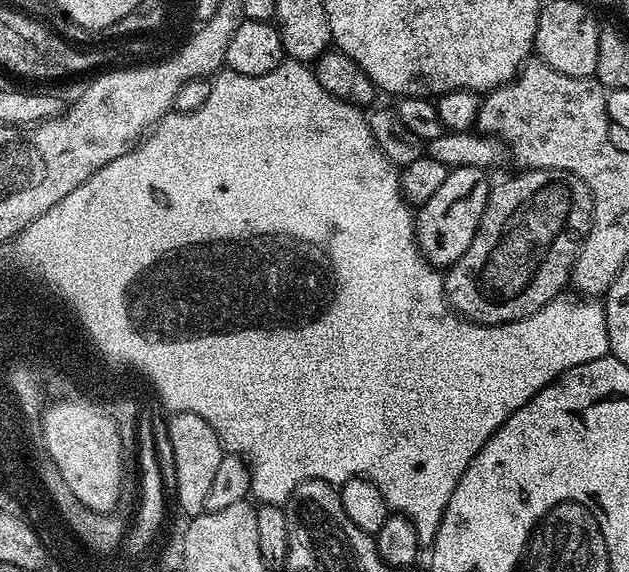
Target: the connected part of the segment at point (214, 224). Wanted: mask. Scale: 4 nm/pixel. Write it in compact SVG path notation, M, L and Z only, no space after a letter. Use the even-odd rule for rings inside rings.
M290 58L284 59L282 64L278 64L269 74L260 76L247 76L239 80L239 74L230 70L223 70L211 80L211 89L209 98L205 98L205 106L201 106L192 112L170 111L131 151L121 154L113 162L109 162L101 170L97 170L77 190L65 194L57 206L45 210L37 218L34 230L29 230L29 238L21 242L21 258L25 259L28 266L37 266L39 272L44 272L47 279L53 281L55 285L65 291L71 304L79 307L79 316L87 324L90 333L95 336L97 346L103 349L103 352L118 354L122 359L135 360L141 362L144 366L149 366L151 375L159 379L159 388L167 392L167 400L172 400L178 412L196 412L213 426L213 430L219 436L224 449L228 453L236 456L242 456L247 461L247 468L251 472L251 491L252 497L256 496L258 503L286 505L287 500L293 494L295 487L306 480L324 480L325 483L332 486L341 486L346 480L351 480L354 476L361 476L371 480L381 490L385 498L388 509L394 510L398 515L408 516L417 530L417 538L420 545L430 546L435 542L435 535L439 529L439 523L443 517L443 511L447 509L449 498L469 462L489 442L489 438L499 427L510 418L514 412L521 410L525 402L529 402L546 384L553 383L557 377L565 370L573 366L581 366L585 362L593 362L597 358L608 355L609 352L609 334L607 333L607 310L598 299L595 298L575 298L579 300L563 300L556 298L549 301L537 314L529 314L529 318L514 320L508 324L475 324L472 320L465 320L462 316L456 314L451 305L447 303L447 295L443 289L444 273L435 265L423 257L419 250L419 243L415 240L415 222L412 209L409 207L404 195L399 191L399 172L394 168L392 161L385 155L380 141L375 140L376 133L373 131L369 120L362 116L360 109L354 104L347 104L341 98L333 98L321 82L317 82L314 71L306 63Z

